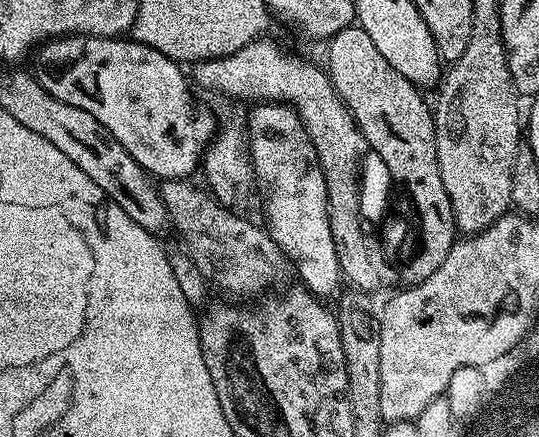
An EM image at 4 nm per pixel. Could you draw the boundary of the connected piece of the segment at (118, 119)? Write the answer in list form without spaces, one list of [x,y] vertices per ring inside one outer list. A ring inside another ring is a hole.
[[[87,34],[51,38],[37,47],[33,58],[32,73],[44,92],[56,96],[56,100],[64,104],[84,108],[84,112],[96,116],[96,120],[108,128],[113,138],[123,144],[128,154],[151,177],[158,180],[186,180],[191,177],[193,170],[195,173],[199,169],[207,146],[214,141],[218,120],[196,102],[179,63],[162,52],[156,52],[156,48],[148,48],[148,44],[140,44],[126,36],[97,38]]]

